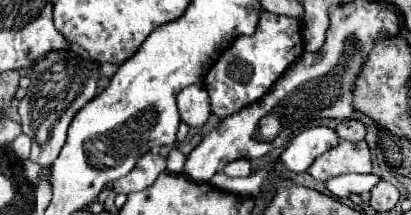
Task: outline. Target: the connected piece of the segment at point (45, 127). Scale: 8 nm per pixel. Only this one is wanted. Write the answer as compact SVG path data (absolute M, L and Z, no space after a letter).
M70 48L70 50L52 50L44 58L38 58L38 62L28 70L28 76L32 82L26 90L26 96L18 104L18 112L22 118L20 124L22 124L22 132L32 138L30 160L36 160L42 166L50 166L50 162L60 154L60 148L64 146L66 130L74 114L98 94L100 70L98 70L98 62Z

